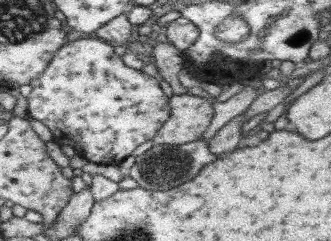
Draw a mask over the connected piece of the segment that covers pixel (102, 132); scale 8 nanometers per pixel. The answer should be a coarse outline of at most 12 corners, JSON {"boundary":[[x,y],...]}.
{"boundary":[[97,38],[29,80],[52,142],[116,165],[170,113],[149,70]]}

